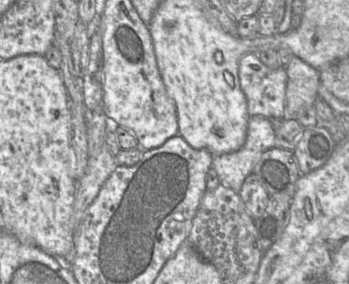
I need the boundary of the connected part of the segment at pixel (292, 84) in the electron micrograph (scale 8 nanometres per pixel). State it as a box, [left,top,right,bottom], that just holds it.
[284,56,320,119]

